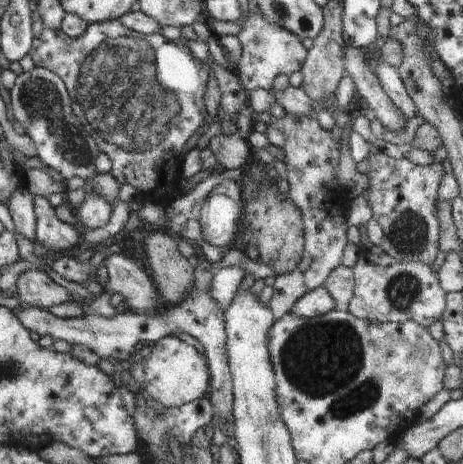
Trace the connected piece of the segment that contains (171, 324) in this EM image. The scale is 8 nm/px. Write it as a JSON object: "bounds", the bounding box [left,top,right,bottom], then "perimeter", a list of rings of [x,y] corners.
{"bounds":[17,243,234,436],"perimeter":[[[193,243],[196,248],[196,255],[199,258],[196,267],[194,268],[194,285],[193,288],[187,292],[183,302],[171,306],[164,307],[160,311],[156,312],[122,312],[118,311],[112,317],[104,317],[103,315],[83,315],[81,317],[75,317],[74,319],[62,319],[53,315],[49,309],[42,309],[39,307],[31,306],[19,306],[17,308],[17,318],[21,321],[21,324],[30,331],[35,330],[41,337],[51,337],[54,341],[63,341],[71,346],[79,344],[79,346],[85,346],[89,348],[91,352],[95,352],[101,359],[111,359],[113,361],[122,362],[131,358],[135,348],[138,344],[151,346],[154,342],[165,337],[175,337],[179,332],[187,332],[197,338],[199,342],[204,346],[205,357],[207,358],[208,367],[210,370],[210,388],[208,391],[208,399],[214,408],[214,416],[222,421],[225,426],[222,428],[225,436],[234,436],[234,416],[233,416],[233,403],[234,394],[232,391],[232,378],[230,373],[230,366],[228,365],[227,345],[226,345],[226,332],[224,323],[224,310],[221,306],[211,297],[210,288],[211,280],[216,272],[212,271],[212,263],[207,261],[207,258],[203,254],[201,248]]]}

